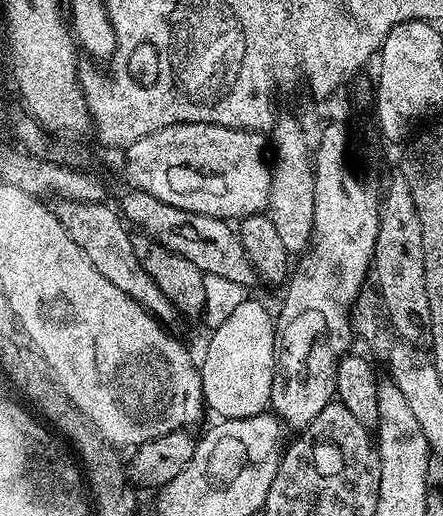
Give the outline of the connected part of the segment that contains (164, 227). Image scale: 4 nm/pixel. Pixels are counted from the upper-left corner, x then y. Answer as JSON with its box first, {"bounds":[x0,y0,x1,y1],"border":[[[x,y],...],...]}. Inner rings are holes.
{"bounds":[118,188,257,288],"border":[[[138,188],[130,189],[120,196],[118,209],[132,227],[135,225],[135,228],[141,228],[142,233],[185,256],[185,260],[193,260],[193,264],[197,264],[197,268],[204,274],[225,276],[225,280],[233,280],[235,284],[241,284],[244,288],[251,288],[251,285],[257,282],[254,265],[242,240],[239,239],[238,229],[230,221],[185,212],[181,208],[173,208],[157,200],[157,196],[149,196],[149,192]]]}

